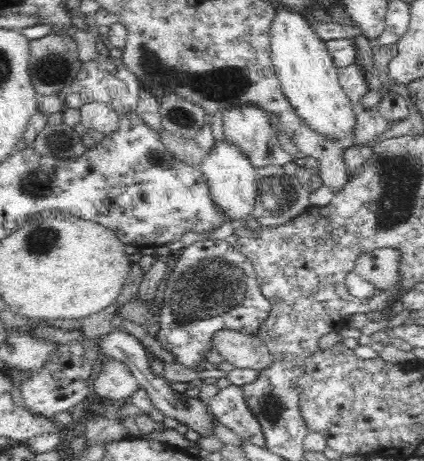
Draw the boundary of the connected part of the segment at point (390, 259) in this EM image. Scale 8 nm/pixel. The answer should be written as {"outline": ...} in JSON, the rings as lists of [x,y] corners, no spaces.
{"outline":[[[378,248],[372,250],[372,252],[362,252],[362,254],[356,258],[354,271],[364,278],[364,280],[371,282],[374,288],[385,291],[391,289],[401,281],[401,276],[399,276],[399,258],[400,251],[395,248]]]}

